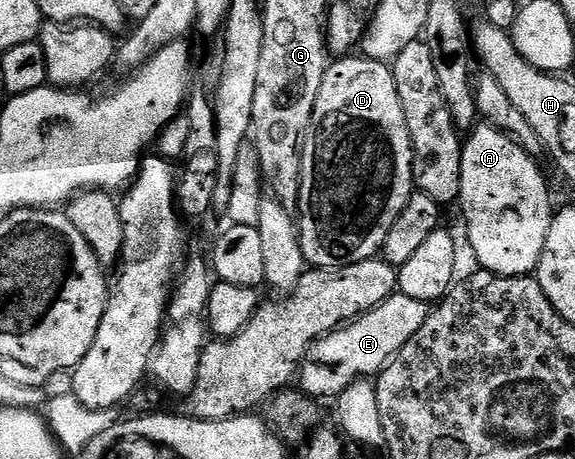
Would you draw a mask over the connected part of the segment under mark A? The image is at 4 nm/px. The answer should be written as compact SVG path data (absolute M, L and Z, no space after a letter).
M476 125L462 143L462 177L460 178L460 199L464 203L464 219L468 222L468 243L476 254L479 266L483 270L491 271L494 275L527 275L531 276L536 270L538 261L542 257L542 249L546 245L546 233L550 233L554 206L552 199L548 196L548 183L540 172L540 167L535 163L529 152L523 151L508 135L504 135L498 129L487 125Z

